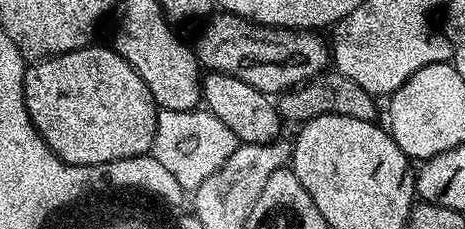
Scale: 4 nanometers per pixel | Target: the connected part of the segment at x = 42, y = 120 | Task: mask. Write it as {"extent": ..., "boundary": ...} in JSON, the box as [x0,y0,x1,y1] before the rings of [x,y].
{"extent":[22,46,160,168],"boundary":[[[87,46],[31,63],[22,80],[26,109],[46,145],[65,164],[79,164],[89,168],[116,162],[120,158],[147,155],[154,146],[160,111],[148,86],[144,86],[144,78],[136,74],[134,67],[119,52],[110,46],[94,47]]]}

